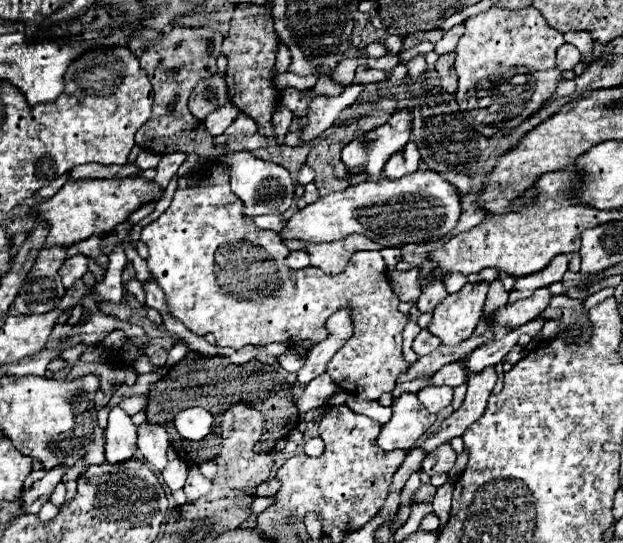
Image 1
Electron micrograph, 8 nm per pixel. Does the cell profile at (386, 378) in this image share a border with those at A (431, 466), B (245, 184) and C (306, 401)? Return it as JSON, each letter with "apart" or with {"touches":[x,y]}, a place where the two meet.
{"A":"apart","B":{"touches":[232,191]},"C":{"touches":[333,380]}}

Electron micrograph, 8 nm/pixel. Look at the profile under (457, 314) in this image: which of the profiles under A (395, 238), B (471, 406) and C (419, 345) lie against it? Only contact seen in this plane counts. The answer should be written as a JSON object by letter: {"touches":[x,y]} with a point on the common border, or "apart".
{"A":"apart","B":"apart","C":{"touches":[434,335]}}

